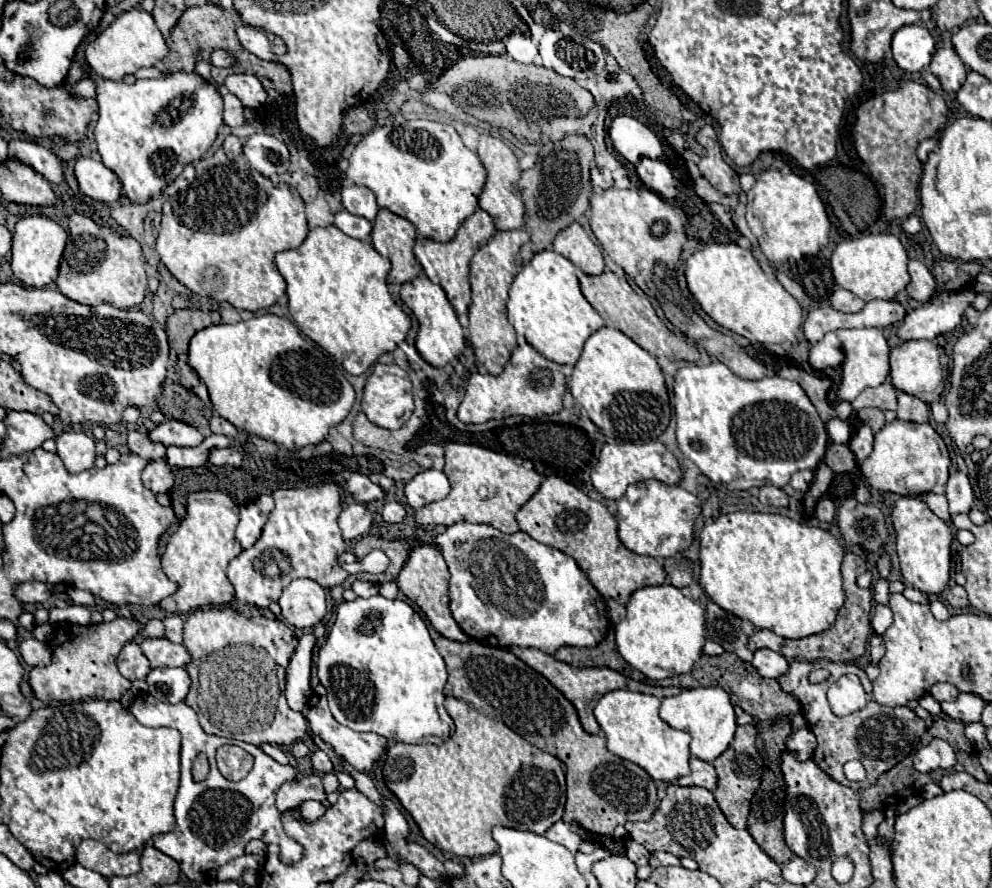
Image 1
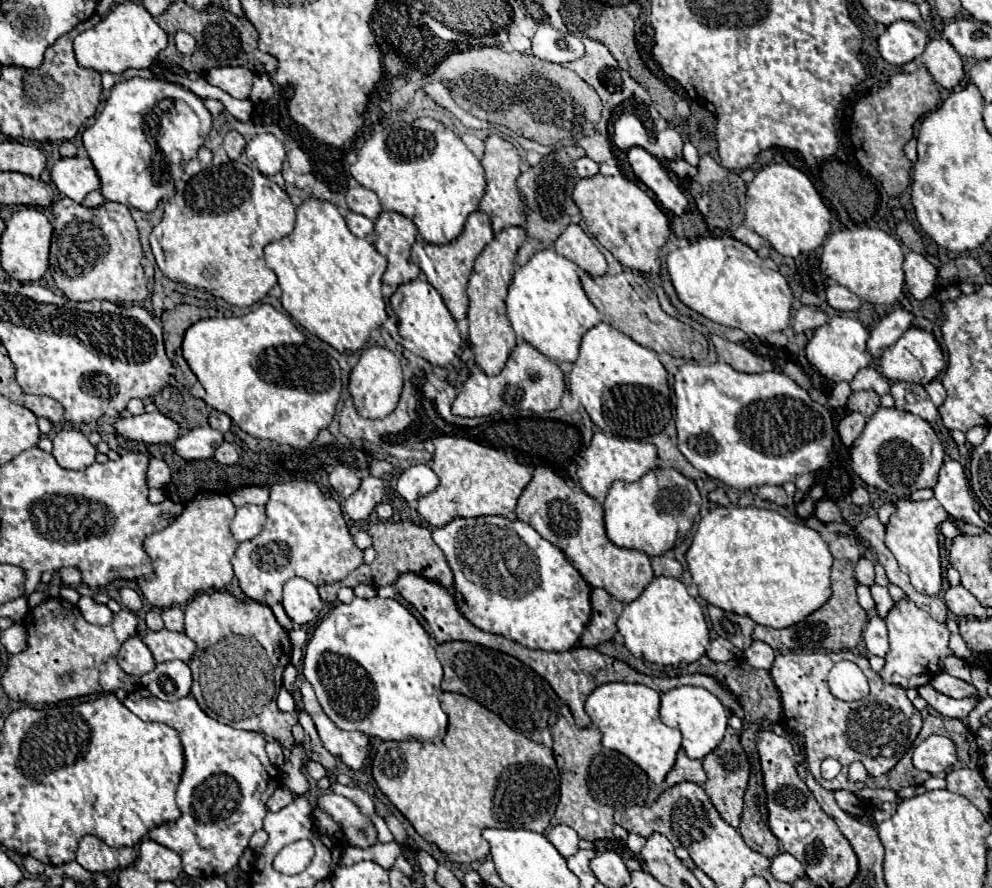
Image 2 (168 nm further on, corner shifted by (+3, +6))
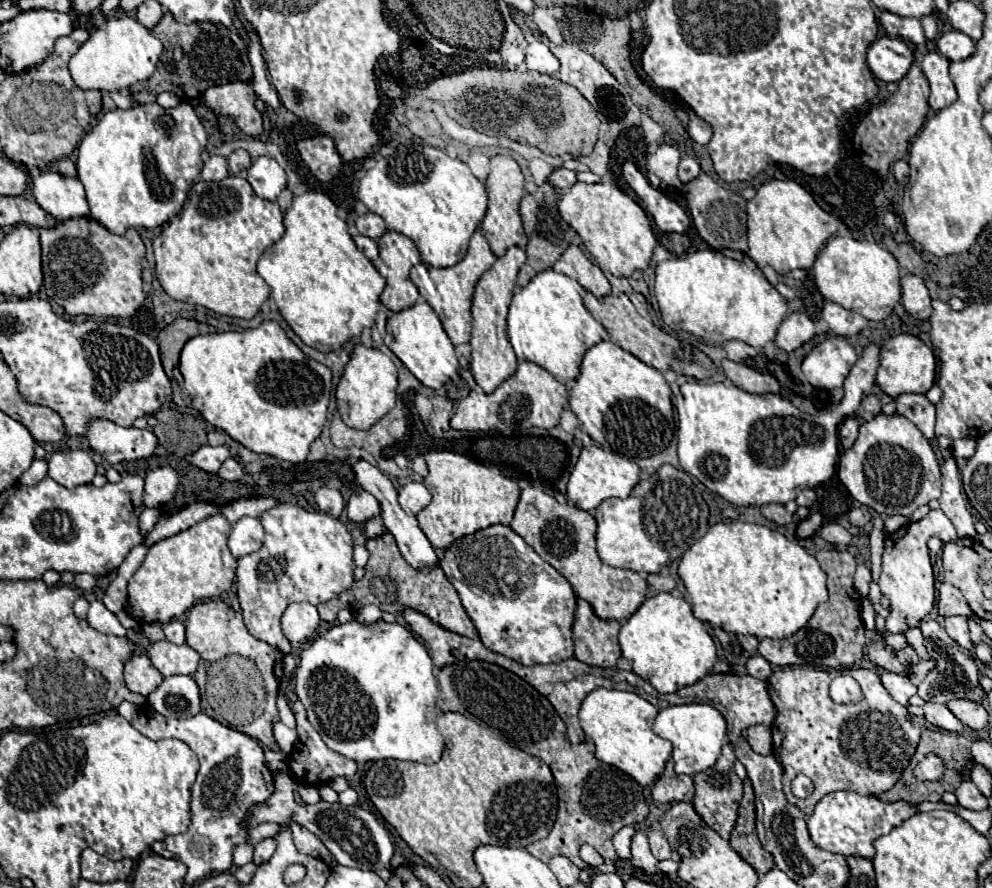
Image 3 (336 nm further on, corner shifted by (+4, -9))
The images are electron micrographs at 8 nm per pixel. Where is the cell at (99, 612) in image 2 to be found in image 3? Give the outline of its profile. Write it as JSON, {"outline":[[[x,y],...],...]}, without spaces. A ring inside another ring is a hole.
{"outline":[[[102,601],[90,603],[88,623],[90,623],[96,631],[106,633],[106,635],[126,635],[126,629],[124,629],[122,623],[118,621],[118,617],[116,617],[112,611],[108,611]]]}

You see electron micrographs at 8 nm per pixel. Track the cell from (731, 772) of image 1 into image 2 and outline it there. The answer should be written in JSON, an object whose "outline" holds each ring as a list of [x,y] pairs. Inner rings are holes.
{"outline":[[[727,728],[727,734],[723,738],[723,742],[713,750],[709,752],[705,758],[703,758],[703,768],[707,772],[707,782],[705,782],[705,792],[709,794],[713,806],[717,808],[717,812],[721,814],[721,818],[725,822],[729,822],[731,826],[739,826],[739,820],[741,820],[741,810],[743,810],[743,794],[745,794],[745,788],[747,788],[747,782],[749,782],[749,772],[751,772],[751,766],[749,766],[749,758],[747,758],[747,752],[743,750],[741,742],[739,742],[739,734],[733,730],[733,728]]]}

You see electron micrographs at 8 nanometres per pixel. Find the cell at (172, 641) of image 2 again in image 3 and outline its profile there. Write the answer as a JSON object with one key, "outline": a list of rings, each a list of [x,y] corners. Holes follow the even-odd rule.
{"outline":[[[158,641],[150,649],[154,667],[164,675],[194,675],[200,655],[190,645],[174,645],[170,641]]]}

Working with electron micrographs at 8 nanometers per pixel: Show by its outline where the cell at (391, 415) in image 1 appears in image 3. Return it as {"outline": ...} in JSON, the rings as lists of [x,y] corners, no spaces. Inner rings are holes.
{"outline":[[[362,343],[354,345],[350,353],[350,361],[344,367],[340,383],[336,387],[336,405],[338,413],[348,427],[368,429],[378,419],[382,419],[396,401],[396,365],[388,355],[374,347],[366,347]]]}

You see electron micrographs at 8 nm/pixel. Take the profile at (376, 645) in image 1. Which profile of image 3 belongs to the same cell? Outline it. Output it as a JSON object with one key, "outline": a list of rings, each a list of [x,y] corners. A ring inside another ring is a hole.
{"outline":[[[350,621],[332,627],[302,651],[294,673],[294,693],[306,707],[308,721],[320,733],[322,741],[332,751],[356,763],[398,759],[430,765],[440,761],[444,739],[436,727],[438,681],[434,677],[434,663],[424,645],[420,645],[412,633],[398,623],[378,621],[368,627]]]}

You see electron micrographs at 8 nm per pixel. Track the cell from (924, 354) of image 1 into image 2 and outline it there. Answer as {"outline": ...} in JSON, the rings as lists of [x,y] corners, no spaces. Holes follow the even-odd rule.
{"outline":[[[909,328],[895,344],[891,344],[883,356],[881,356],[881,370],[883,376],[887,376],[891,382],[911,382],[911,384],[929,384],[933,382],[941,370],[945,368],[941,346],[937,344],[935,336],[931,332],[925,332],[921,328]]]}

